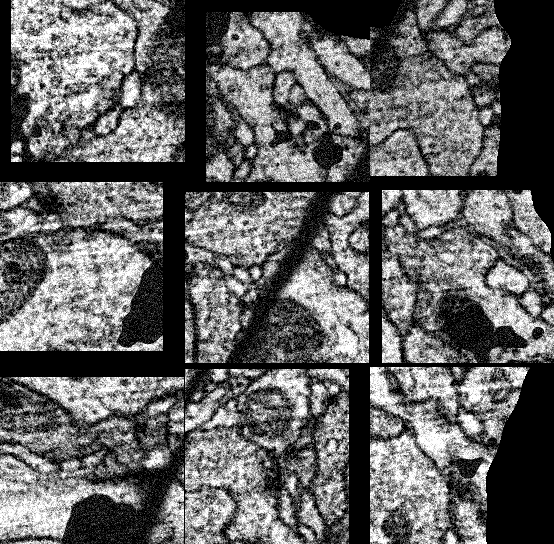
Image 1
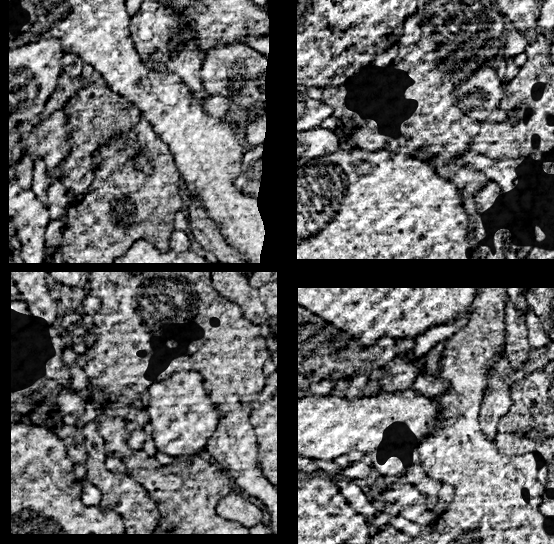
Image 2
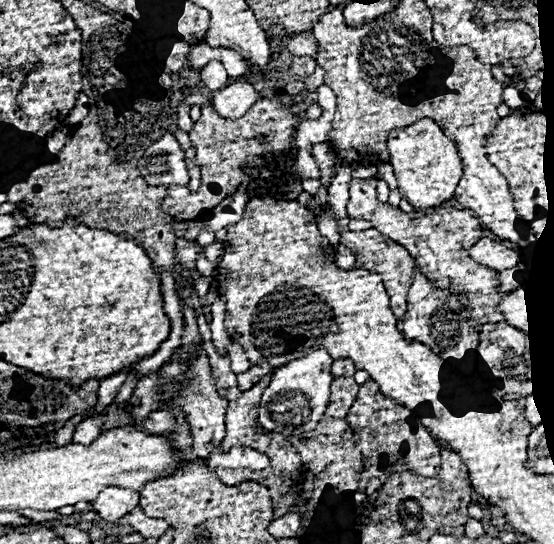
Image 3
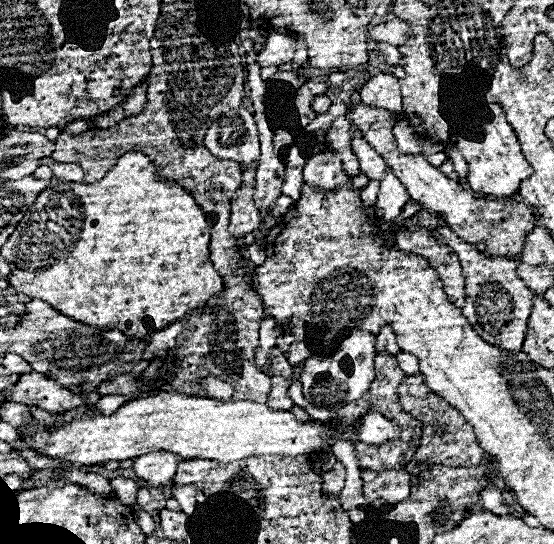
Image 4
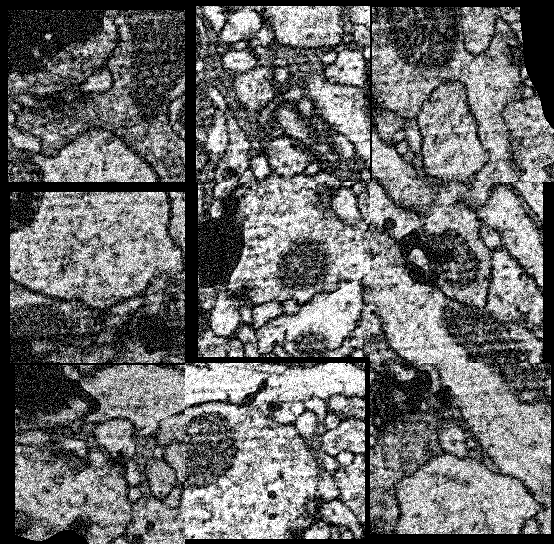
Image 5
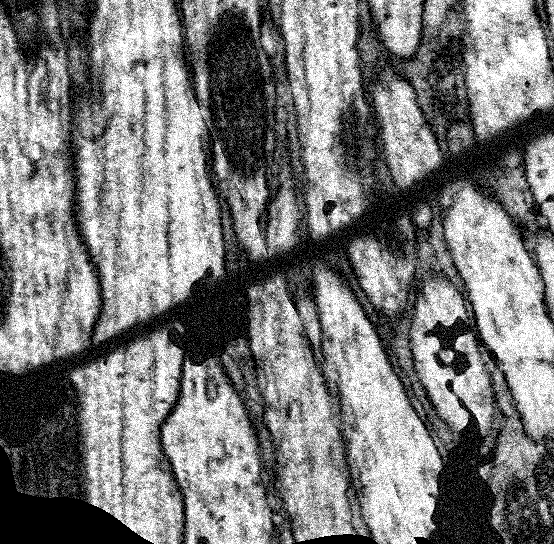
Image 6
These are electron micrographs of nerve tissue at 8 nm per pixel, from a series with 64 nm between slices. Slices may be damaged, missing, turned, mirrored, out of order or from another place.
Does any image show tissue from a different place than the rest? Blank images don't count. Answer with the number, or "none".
6

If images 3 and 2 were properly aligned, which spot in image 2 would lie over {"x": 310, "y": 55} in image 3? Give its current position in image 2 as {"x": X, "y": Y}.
{"x": 83, "y": 289}

